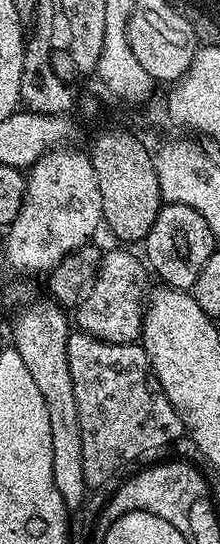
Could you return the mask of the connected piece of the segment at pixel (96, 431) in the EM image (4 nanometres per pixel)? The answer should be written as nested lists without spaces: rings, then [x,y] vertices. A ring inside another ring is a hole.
[[[71,333],[68,340],[68,372],[72,372],[76,409],[80,411],[87,487],[105,487],[105,482],[125,462],[134,462],[161,446],[173,447],[183,437],[180,416],[154,377],[150,358],[141,345],[121,346],[101,342],[90,334]]]

